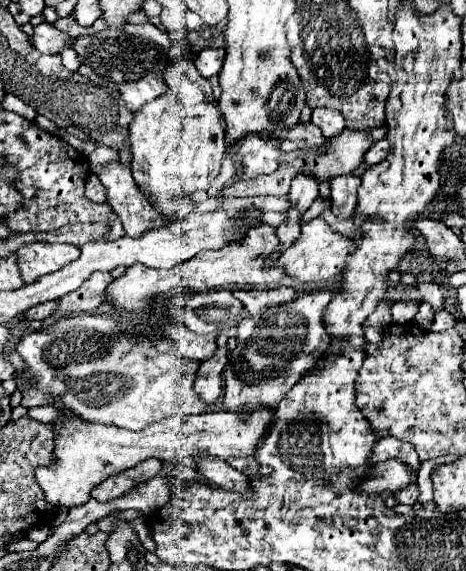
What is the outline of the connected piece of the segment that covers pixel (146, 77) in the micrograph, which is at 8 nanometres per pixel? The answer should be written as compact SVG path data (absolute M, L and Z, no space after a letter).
M125 23L121 31L105 29L93 35L79 35L77 43L73 43L73 49L81 61L77 73L81 73L93 83L111 89L117 87L117 91L125 101L125 107L133 113L139 111L145 103L165 93L163 67L167 65L171 43L167 39L167 33L159 31L151 23L143 23L143 25Z

